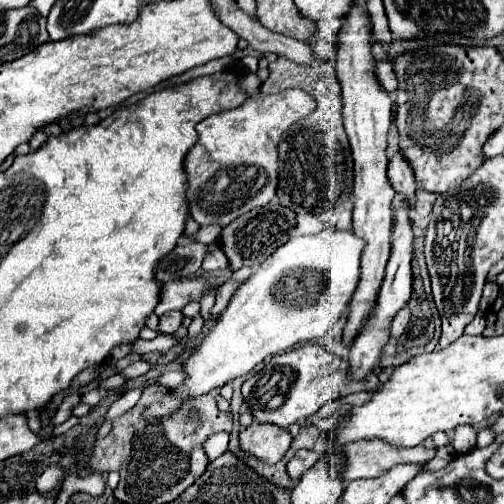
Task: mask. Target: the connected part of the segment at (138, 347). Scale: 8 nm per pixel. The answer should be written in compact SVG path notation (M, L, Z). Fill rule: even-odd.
M158 335L152 340L144 340L138 338L132 346L132 352L140 354L142 351L146 353L154 351L166 351L176 345L176 338L171 335Z

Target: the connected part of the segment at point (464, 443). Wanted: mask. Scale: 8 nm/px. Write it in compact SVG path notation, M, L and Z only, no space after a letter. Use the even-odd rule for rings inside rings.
M472 425L456 427L456 429L454 429L454 441L452 441L452 447L454 447L458 453L472 451L472 449L476 447L476 429L474 429Z

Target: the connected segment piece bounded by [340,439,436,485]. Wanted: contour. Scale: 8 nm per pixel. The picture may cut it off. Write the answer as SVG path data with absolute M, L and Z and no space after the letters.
M380 439L350 443L342 451L342 455L346 457L344 469L340 469L344 485L354 479L378 477L398 463L430 461L434 457L434 451L436 449L430 449L426 445L418 445L412 449L394 449Z

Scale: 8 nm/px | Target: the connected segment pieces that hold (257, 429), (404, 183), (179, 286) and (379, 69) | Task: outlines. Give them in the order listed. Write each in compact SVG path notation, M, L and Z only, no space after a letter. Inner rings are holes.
M252 423L240 431L240 447L262 463L278 463L292 443L292 435L270 423Z
M396 153L392 159L390 159L390 165L388 165L388 179L392 183L392 187L402 193L404 199L414 199L414 191L416 191L416 181L414 181L414 173L410 169L410 165L406 163L406 159Z
M182 279L174 283L162 283L160 301L154 313L164 315L172 309L182 309L190 301L200 301L202 293L208 289L212 289L212 285L206 283L204 279Z
M378 61L376 67L374 67L374 75L376 75L378 83L382 85L382 89L384 89L386 93L396 91L396 87L398 87L398 79L396 79L396 75L394 75L392 63L388 63L388 61Z

